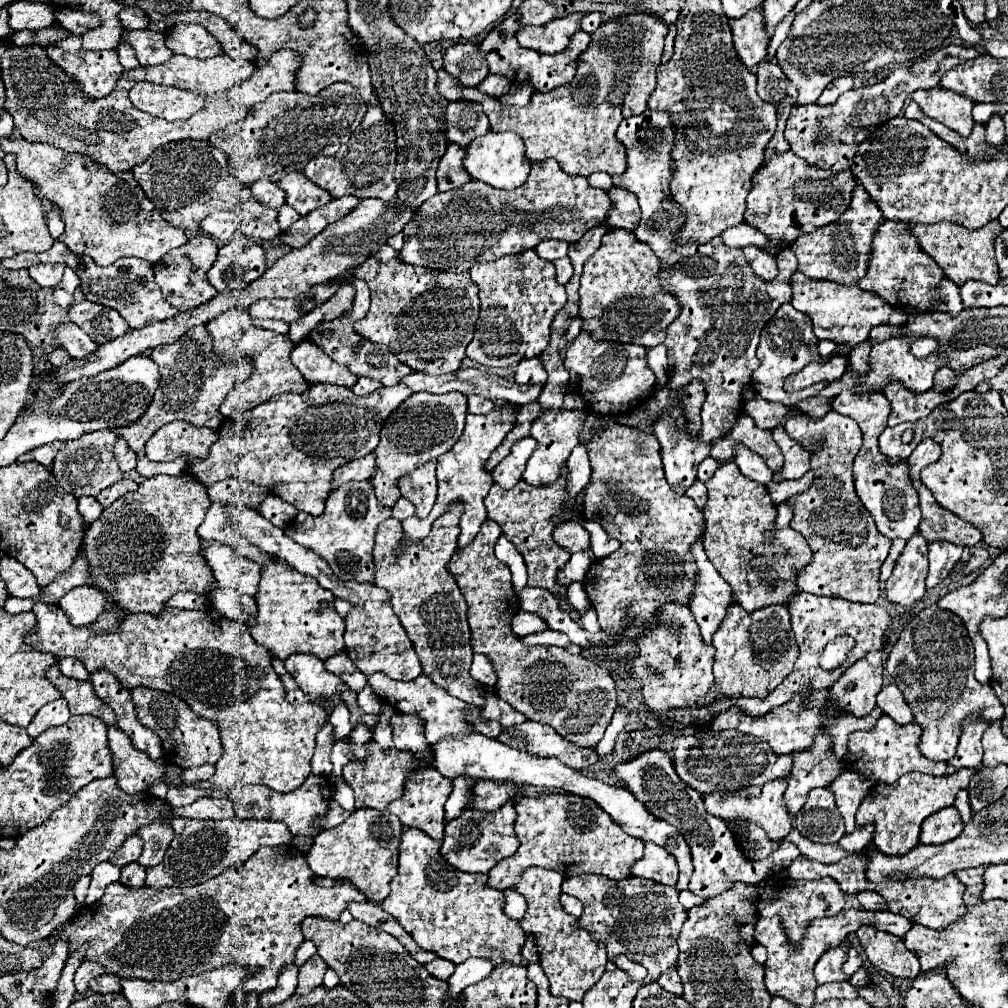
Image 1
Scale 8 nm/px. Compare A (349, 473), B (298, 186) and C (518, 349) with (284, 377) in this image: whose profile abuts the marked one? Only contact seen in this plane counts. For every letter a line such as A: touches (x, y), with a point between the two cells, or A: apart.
A: apart
B: apart
C: apart

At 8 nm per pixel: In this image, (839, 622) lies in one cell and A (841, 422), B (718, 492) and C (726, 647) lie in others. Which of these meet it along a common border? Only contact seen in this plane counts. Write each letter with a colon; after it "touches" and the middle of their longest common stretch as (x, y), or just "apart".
A: touches (836, 597)
B: touches (791, 598)
C: touches (786, 675)

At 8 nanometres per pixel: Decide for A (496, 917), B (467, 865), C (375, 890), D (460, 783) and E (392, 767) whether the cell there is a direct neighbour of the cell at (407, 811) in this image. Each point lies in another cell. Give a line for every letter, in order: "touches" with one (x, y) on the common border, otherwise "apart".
A: touches (423, 832)
B: touches (443, 831)
C: touches (396, 817)
D: touches (446, 801)
E: touches (403, 787)

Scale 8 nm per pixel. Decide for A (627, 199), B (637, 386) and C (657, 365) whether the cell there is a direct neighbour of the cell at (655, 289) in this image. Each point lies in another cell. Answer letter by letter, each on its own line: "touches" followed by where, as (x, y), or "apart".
A: touches (621, 228)
B: touches (612, 341)
C: touches (654, 345)

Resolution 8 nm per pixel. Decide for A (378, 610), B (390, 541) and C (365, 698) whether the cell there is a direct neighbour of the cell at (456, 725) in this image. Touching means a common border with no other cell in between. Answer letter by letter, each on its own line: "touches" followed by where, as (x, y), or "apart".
A: touches (393, 678)
B: touches (449, 692)
C: touches (375, 692)

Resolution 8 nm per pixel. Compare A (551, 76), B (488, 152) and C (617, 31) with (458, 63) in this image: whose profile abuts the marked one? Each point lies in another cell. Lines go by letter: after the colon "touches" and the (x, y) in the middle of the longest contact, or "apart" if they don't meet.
A: touches (485, 57)
B: apart
C: touches (458, 79)

